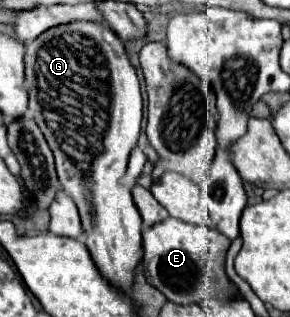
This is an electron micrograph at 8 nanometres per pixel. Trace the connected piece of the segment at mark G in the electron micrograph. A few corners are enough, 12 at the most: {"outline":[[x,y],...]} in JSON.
{"outline":[[107,24],[25,46],[29,112],[101,274],[129,290],[141,82]]}

